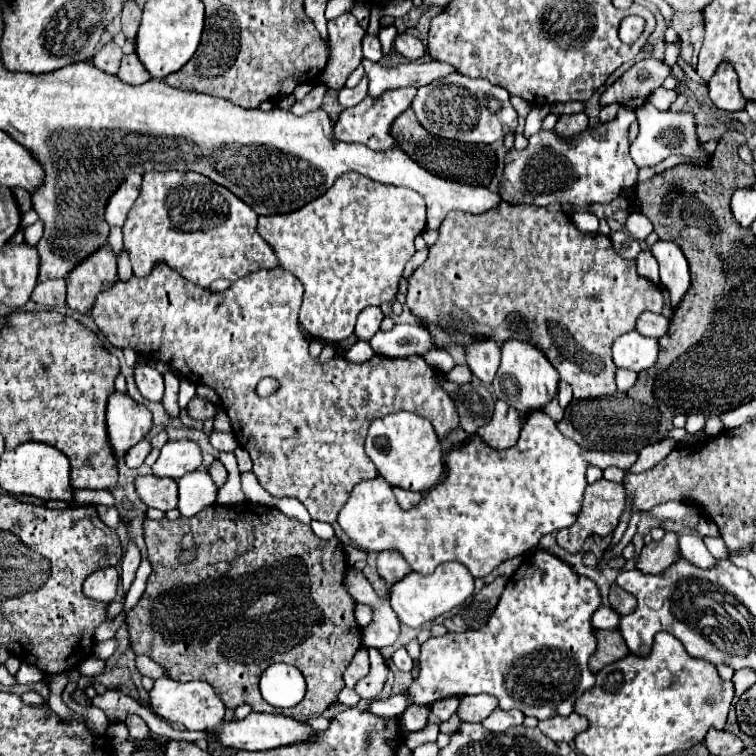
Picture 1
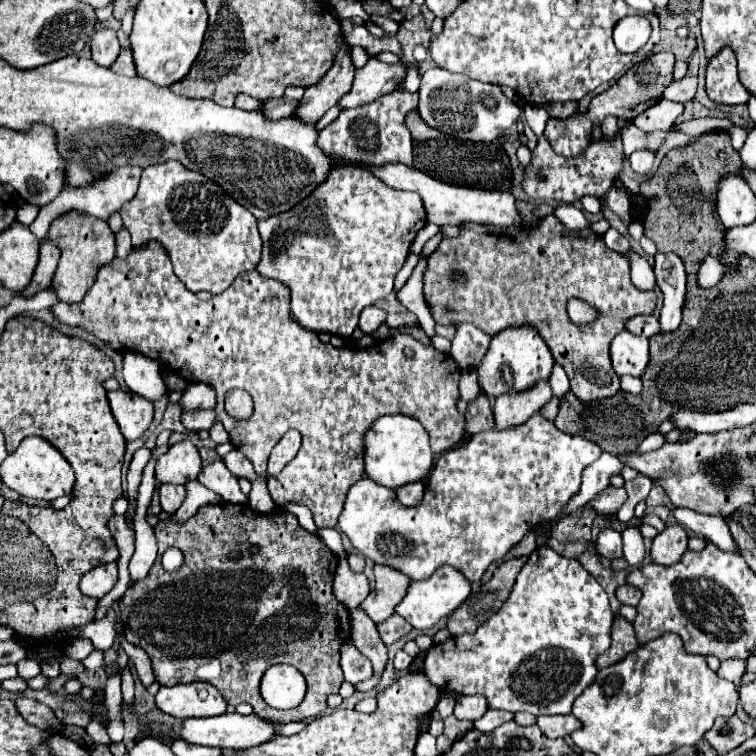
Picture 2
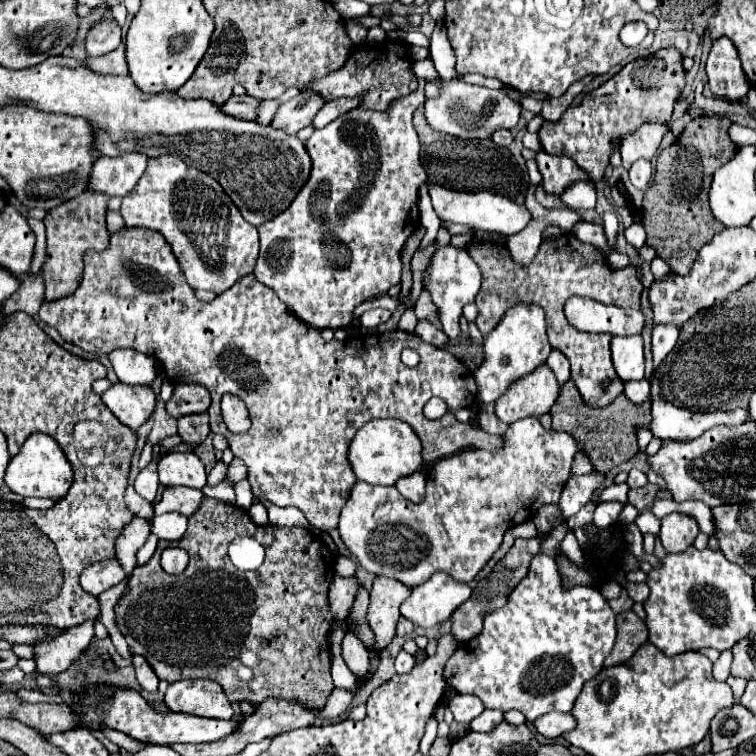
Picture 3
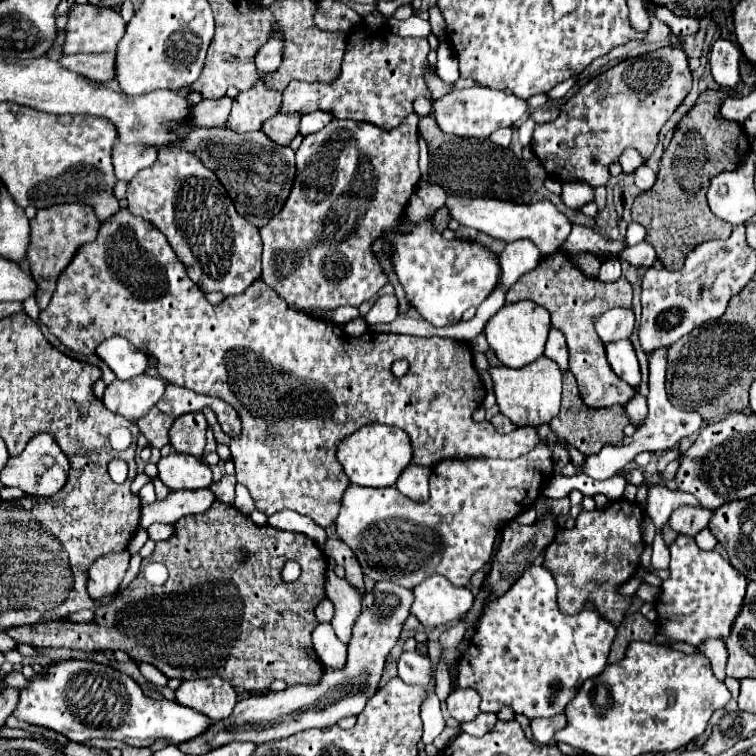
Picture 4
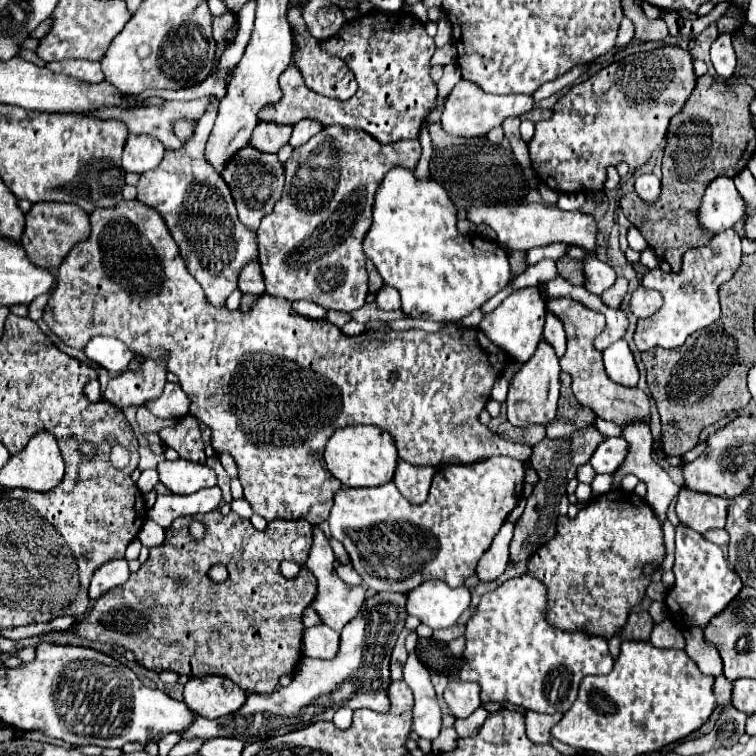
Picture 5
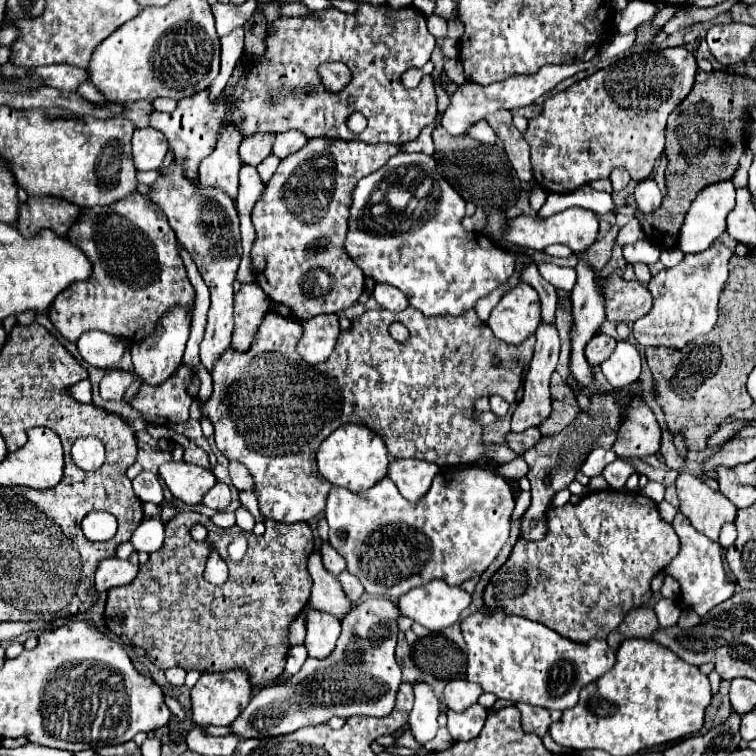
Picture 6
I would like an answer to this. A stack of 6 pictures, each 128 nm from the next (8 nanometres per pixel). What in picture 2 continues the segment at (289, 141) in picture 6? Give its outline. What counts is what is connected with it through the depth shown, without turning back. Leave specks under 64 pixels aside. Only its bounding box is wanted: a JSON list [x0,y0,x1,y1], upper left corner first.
[338,58,406,110]

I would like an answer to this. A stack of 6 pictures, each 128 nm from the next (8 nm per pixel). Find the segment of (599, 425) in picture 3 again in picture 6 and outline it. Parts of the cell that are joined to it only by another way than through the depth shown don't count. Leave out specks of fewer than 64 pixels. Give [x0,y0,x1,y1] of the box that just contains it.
[538,372,580,436]

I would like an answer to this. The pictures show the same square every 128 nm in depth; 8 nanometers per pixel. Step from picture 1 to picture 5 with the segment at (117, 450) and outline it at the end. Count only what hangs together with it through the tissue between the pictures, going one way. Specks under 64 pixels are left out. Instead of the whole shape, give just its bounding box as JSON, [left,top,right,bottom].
[104,358,166,408]

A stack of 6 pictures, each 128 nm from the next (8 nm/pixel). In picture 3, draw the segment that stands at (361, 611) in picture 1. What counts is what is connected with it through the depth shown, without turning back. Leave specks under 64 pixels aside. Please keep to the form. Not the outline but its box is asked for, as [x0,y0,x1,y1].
[366,576,410,680]

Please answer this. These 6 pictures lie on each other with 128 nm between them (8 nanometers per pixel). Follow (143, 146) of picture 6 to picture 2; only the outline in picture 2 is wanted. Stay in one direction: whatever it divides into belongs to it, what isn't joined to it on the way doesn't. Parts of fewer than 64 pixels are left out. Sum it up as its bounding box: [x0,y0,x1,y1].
[30,166,142,240]

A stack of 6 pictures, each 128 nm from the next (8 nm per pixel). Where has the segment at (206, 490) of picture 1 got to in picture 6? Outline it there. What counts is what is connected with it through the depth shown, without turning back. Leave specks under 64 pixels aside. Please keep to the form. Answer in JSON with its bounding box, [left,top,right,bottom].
[130,518,164,552]

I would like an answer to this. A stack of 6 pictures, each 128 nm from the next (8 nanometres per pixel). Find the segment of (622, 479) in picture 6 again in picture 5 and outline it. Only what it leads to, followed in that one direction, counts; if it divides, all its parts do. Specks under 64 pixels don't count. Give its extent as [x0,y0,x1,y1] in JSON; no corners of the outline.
[612,422,680,522]

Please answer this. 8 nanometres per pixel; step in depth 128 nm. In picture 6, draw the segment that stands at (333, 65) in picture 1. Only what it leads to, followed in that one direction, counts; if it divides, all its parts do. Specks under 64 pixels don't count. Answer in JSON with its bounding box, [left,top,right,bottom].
[240,134,274,166]

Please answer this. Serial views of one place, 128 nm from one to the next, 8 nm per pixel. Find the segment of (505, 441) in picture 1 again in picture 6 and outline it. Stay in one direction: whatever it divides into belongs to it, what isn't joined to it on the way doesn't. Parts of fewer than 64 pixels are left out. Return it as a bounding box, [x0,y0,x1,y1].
[512,324,560,434]

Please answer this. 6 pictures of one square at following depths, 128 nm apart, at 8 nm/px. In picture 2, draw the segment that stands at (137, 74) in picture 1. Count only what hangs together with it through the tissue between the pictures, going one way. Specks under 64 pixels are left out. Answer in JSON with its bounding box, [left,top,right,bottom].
[110,31,136,76]

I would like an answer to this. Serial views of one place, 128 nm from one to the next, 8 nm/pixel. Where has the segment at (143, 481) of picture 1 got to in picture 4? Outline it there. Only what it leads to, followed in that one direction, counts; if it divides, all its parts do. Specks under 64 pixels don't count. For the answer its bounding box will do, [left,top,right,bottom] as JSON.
[140,488,216,528]

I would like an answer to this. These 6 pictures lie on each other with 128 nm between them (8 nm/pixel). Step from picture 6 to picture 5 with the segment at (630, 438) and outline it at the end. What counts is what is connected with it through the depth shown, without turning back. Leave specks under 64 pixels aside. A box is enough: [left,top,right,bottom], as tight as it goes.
[548,298,650,428]

